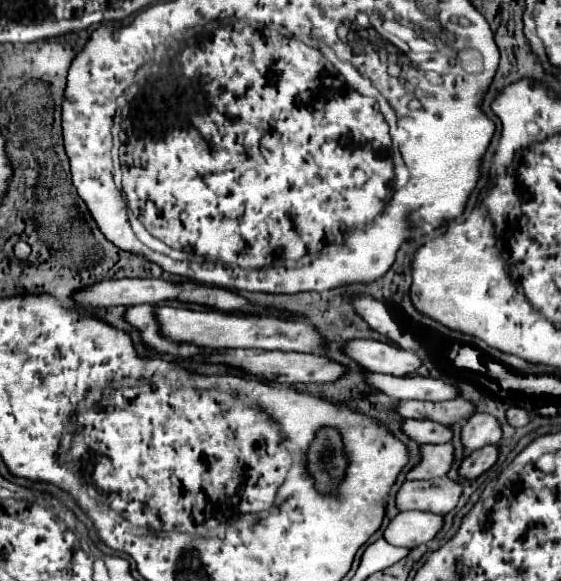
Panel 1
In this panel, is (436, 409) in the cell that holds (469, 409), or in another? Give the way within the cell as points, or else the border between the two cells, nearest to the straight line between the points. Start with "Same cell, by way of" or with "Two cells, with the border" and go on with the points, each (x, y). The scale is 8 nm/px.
Same cell, by way of (453, 413)

